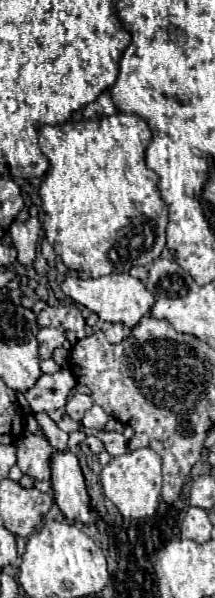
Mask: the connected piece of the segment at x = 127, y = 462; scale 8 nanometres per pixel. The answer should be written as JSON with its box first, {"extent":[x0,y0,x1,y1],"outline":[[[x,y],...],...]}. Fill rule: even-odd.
{"extent":[100,447,162,519],"outline":[[[144,447],[136,451],[128,451],[124,455],[114,457],[108,465],[102,467],[100,483],[104,487],[104,495],[118,507],[124,517],[130,519],[146,519],[152,517],[158,509],[160,487],[162,487],[162,459],[156,451]]]}

